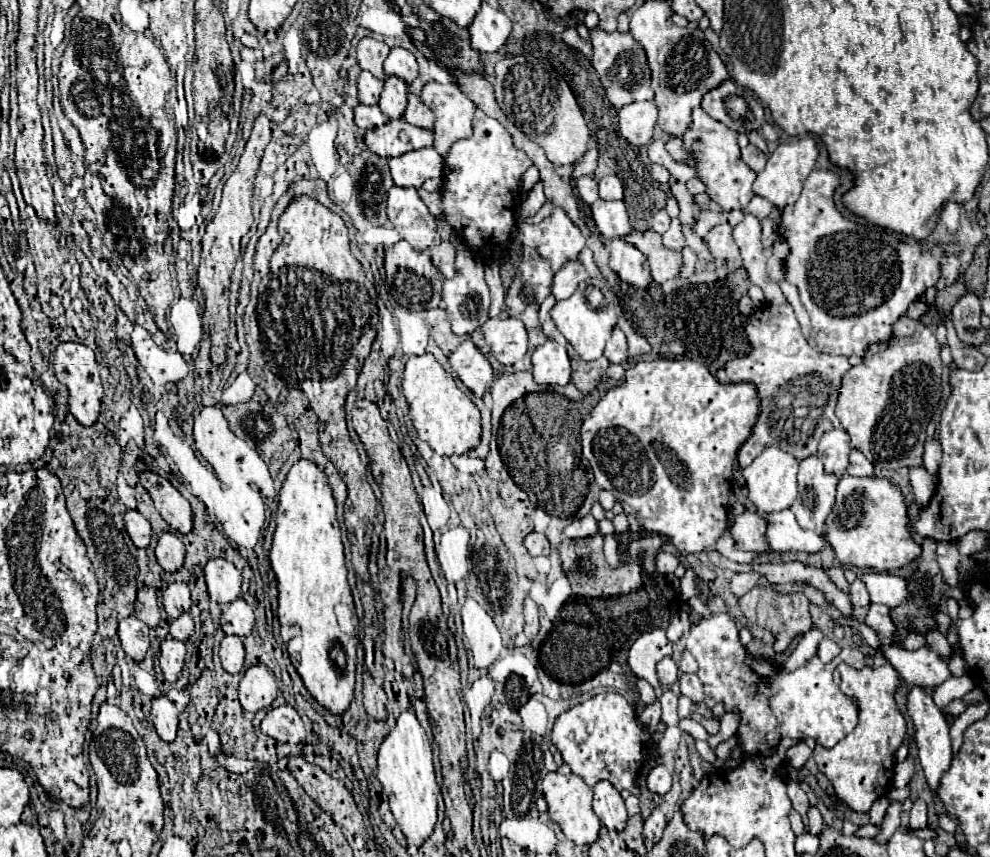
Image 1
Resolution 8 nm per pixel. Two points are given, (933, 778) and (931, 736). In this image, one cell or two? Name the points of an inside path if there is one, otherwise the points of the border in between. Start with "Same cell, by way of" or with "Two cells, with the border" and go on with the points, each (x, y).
Same cell, by way of (934, 765)

